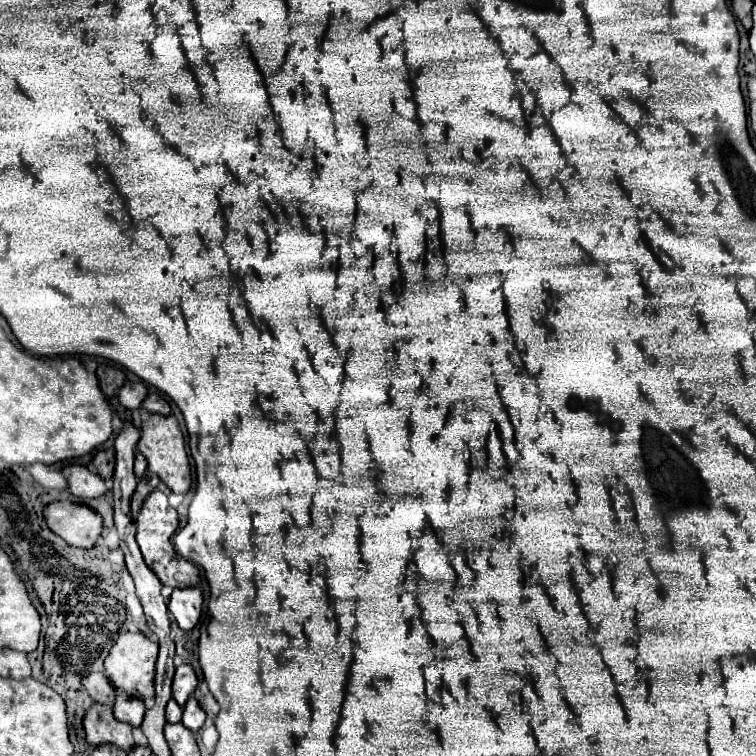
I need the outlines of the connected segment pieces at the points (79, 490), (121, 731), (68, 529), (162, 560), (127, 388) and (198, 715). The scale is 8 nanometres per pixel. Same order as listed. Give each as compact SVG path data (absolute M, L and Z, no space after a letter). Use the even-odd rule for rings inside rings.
M70 463L62 467L62 475L68 481L68 491L78 501L88 501L94 497L100 497L106 493L106 485L100 475L96 475L92 469L80 463Z
M94 703L84 715L84 731L86 741L92 747L112 743L124 751L130 751L136 745L132 739L132 727L128 723L116 721L110 705Z
M54 501L44 507L44 521L52 533L74 547L92 547L102 531L102 517L74 501Z
M156 489L154 493L150 493L144 503L142 509L138 513L136 519L136 541L140 545L140 551L144 555L144 561L148 563L148 567L156 573L156 577L162 581L162 585L170 585L170 587L194 587L198 583L198 569L194 563L190 563L188 559L184 559L182 555L178 555L170 543L170 537L174 535L176 527L178 527L178 515L174 509L168 509L168 497L166 493L162 493L160 489Z
M126 381L118 391L118 401L126 409L138 409L142 405L146 393L148 393L146 383L142 383L142 381Z
M190 697L190 699L188 699L188 703L184 705L182 725L184 725L184 727L188 727L190 731L194 731L194 733L196 733L196 731L202 727L204 719L206 719L206 713L200 709L198 701L196 701L194 697Z

